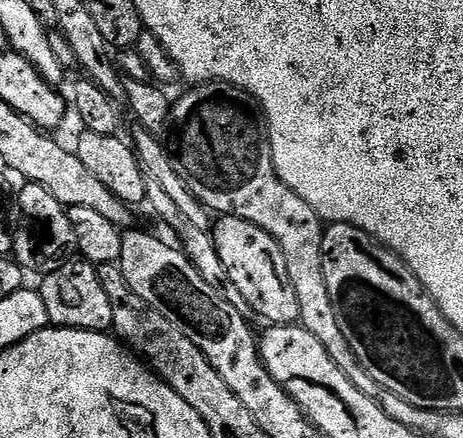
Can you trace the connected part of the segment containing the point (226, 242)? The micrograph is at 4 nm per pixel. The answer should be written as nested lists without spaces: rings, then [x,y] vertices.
[[[234,216],[220,217],[218,221],[211,228],[214,248],[231,280],[238,286],[244,303],[248,306],[250,304],[266,320],[266,325],[298,323],[301,318],[299,294],[295,294],[295,286],[287,270],[287,258],[283,258],[279,242],[275,242],[275,238],[267,234],[267,230],[255,226],[255,222]]]

